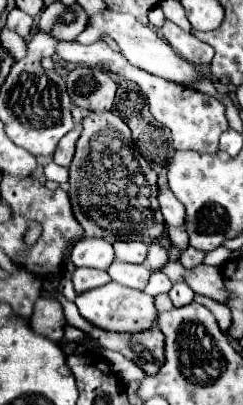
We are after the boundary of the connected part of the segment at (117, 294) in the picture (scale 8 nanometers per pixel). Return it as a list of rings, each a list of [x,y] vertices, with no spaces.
[[[115,281],[107,283],[105,287],[93,289],[93,291],[85,291],[85,295],[77,295],[75,305],[89,323],[93,323],[95,327],[105,329],[105,331],[139,333],[139,331],[147,331],[157,321],[155,299],[151,295],[131,289],[131,287],[125,287],[125,285],[119,285]]]

